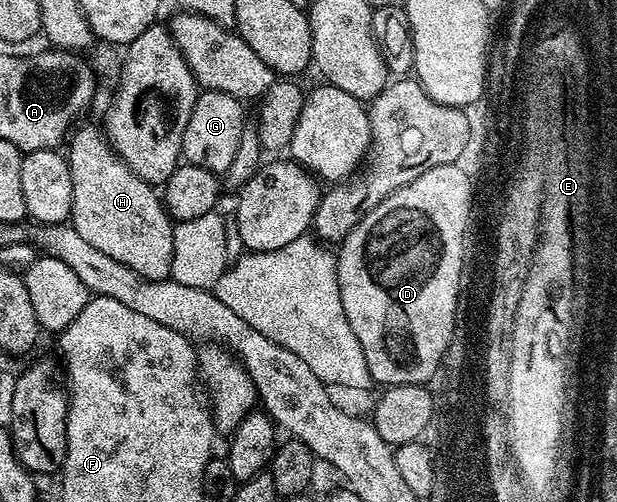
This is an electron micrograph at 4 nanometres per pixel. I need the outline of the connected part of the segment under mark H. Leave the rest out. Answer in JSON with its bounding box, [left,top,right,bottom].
[66,125,174,282]

